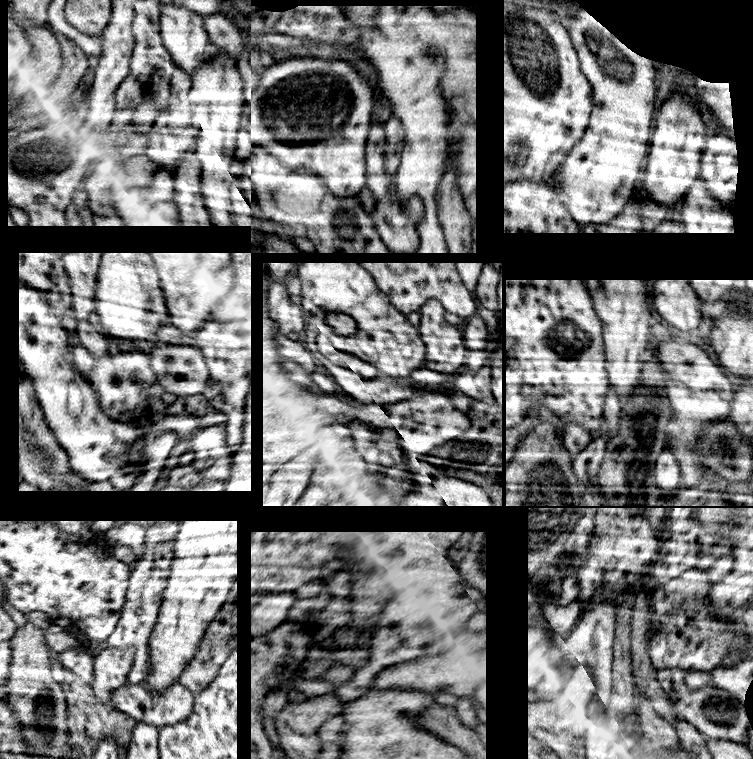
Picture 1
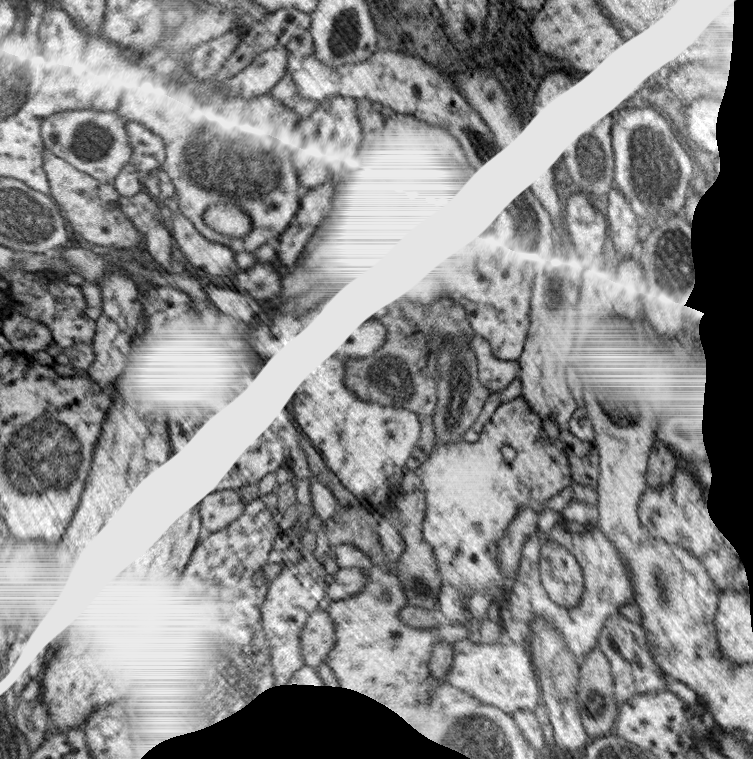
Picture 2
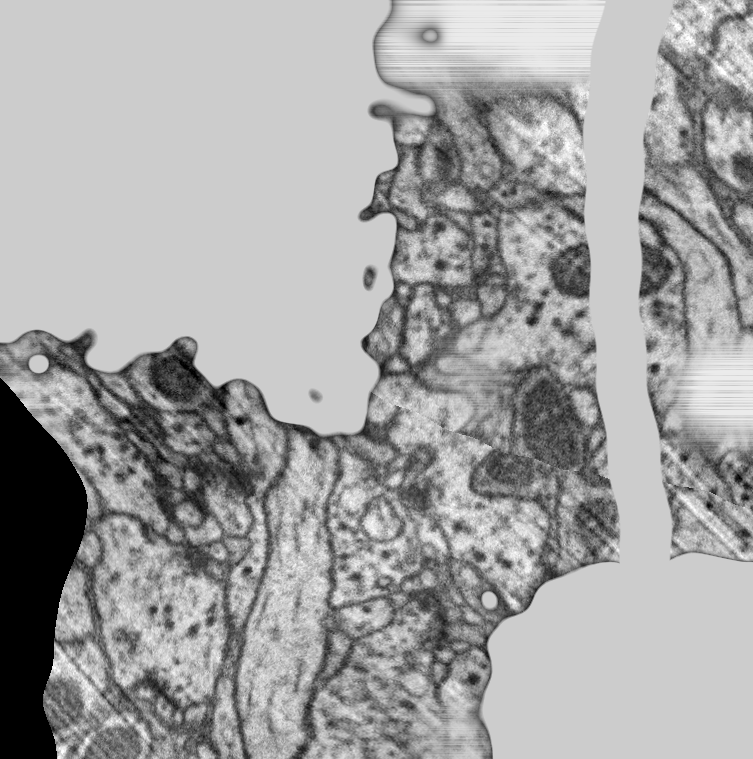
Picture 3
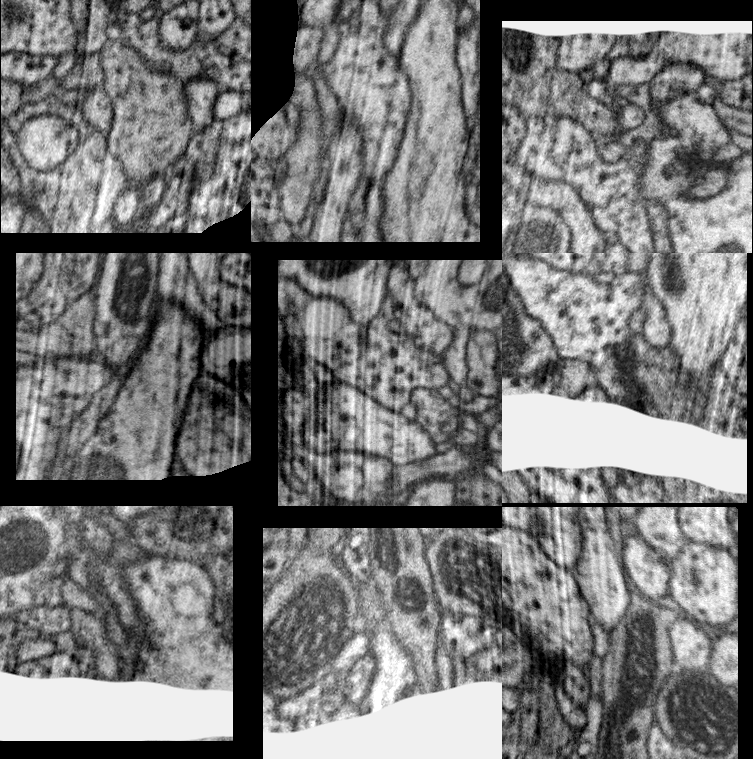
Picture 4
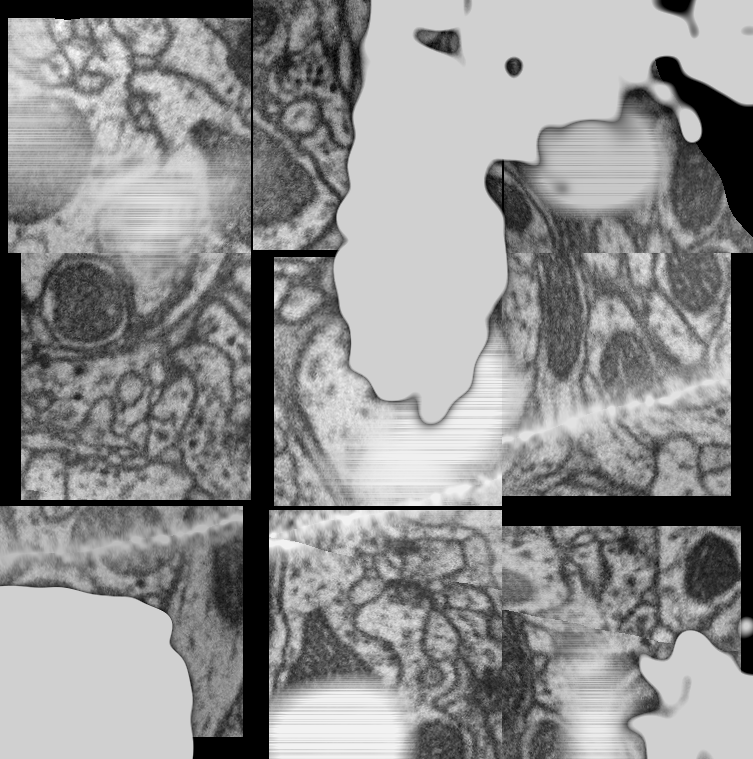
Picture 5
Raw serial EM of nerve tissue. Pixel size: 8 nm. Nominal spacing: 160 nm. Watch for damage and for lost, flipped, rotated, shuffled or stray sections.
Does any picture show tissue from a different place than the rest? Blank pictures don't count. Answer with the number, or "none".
none

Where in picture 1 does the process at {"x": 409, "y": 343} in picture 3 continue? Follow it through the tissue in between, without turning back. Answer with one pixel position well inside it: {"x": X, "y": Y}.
{"x": 445, "y": 345}

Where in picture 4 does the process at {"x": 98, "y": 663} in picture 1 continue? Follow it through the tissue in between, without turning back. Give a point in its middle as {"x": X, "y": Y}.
{"x": 178, "y": 28}

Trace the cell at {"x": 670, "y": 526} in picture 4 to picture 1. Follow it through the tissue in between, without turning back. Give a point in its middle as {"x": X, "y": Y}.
{"x": 705, "y": 220}

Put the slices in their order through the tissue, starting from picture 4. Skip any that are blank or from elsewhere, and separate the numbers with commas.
4, 1, 3, 2, 5

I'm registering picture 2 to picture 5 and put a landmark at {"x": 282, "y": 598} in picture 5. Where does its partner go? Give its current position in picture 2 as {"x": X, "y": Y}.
{"x": 184, "y": 569}

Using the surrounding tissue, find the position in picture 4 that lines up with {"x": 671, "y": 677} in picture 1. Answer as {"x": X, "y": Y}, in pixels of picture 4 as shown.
{"x": 221, "y": 273}

